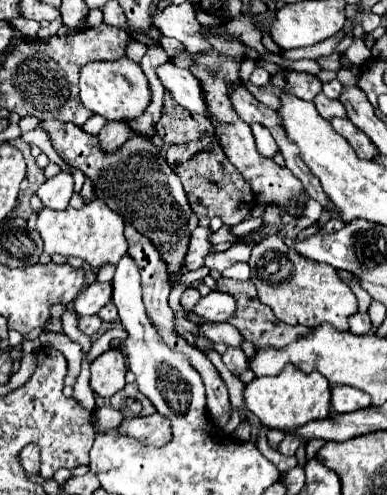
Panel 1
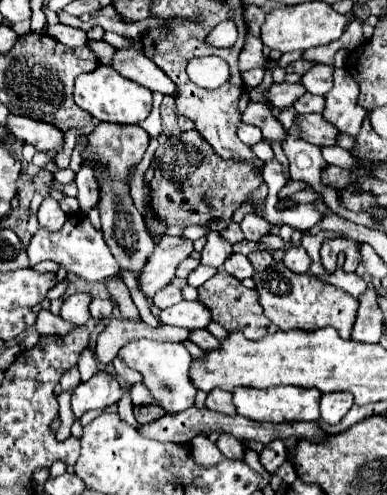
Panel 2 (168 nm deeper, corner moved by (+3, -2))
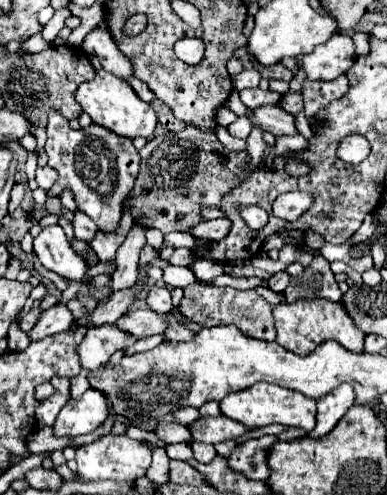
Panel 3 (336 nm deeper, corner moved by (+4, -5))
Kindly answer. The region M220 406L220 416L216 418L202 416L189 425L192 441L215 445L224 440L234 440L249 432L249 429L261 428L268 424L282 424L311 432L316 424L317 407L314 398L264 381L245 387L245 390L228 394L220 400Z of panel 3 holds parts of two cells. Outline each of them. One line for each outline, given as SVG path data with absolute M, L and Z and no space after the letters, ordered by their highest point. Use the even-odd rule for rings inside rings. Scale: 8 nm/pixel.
M264 381L245 387L245 390L228 394L220 400L220 406L223 417L240 422L241 425L250 429L261 428L261 426L268 426L268 424L282 424L311 432L316 424L317 407L314 398Z
M223 415L212 418L202 416L189 425L192 441L209 444L218 444L224 440L234 440L249 432L250 428L241 425L240 422L231 421Z

